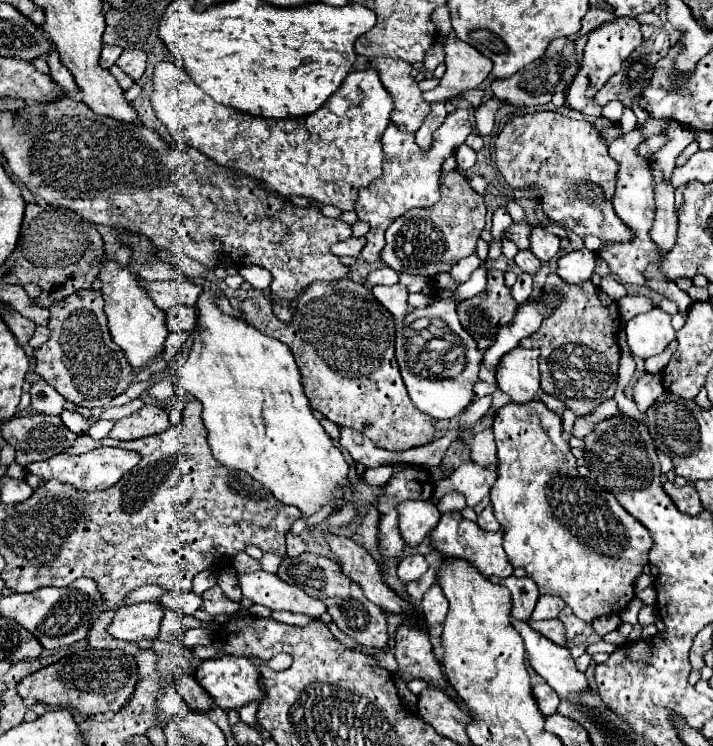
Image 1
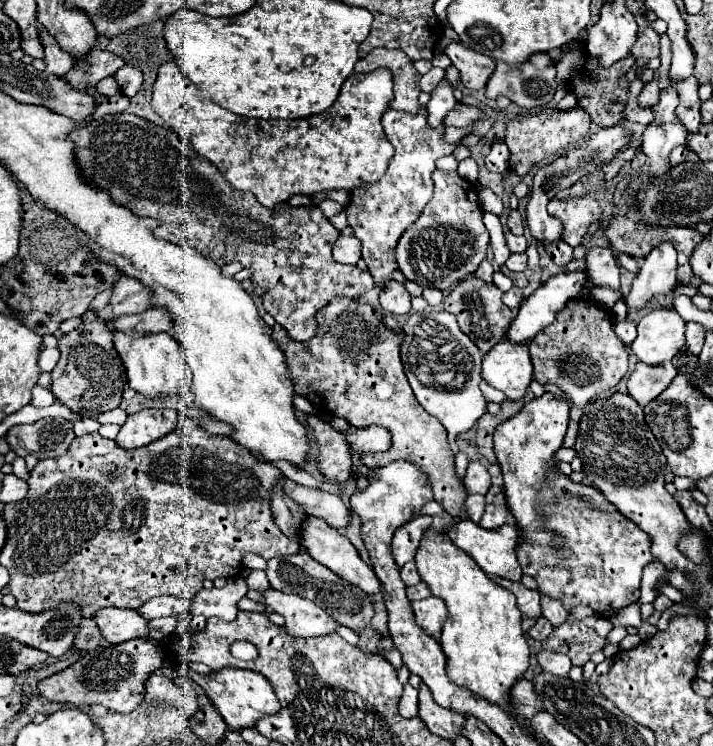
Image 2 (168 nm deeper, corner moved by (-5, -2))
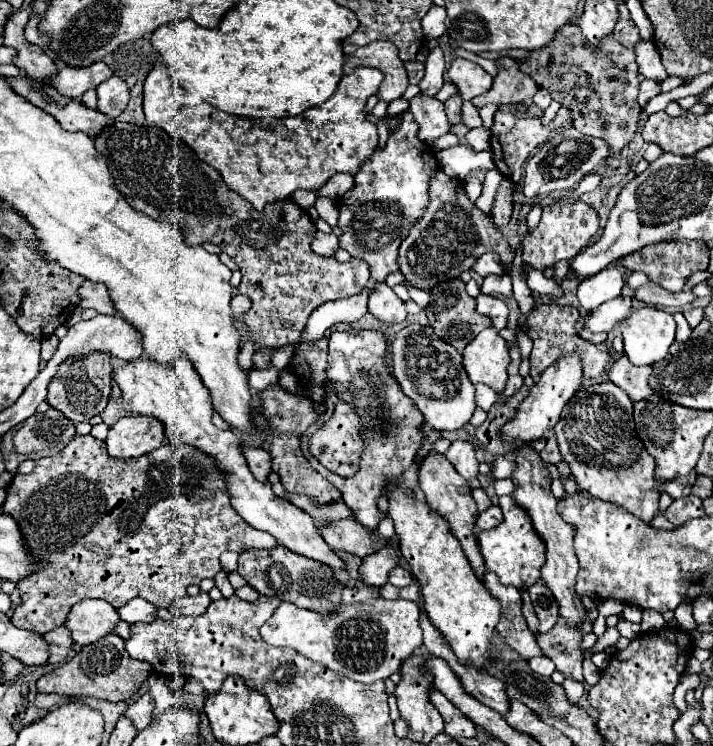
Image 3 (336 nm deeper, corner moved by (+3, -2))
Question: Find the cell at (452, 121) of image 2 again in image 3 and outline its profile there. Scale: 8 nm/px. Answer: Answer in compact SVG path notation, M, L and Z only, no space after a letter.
M419 93L409 101L409 105L413 117L417 117L417 123L421 127L421 139L425 139L425 143L433 143L437 137L451 131L451 123L441 101L429 99L423 93Z

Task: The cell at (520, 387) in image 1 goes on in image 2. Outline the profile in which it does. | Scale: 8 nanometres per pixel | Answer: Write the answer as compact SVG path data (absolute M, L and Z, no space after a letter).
M503 339L483 357L483 381L503 391L507 399L521 399L533 379L533 363L525 345Z

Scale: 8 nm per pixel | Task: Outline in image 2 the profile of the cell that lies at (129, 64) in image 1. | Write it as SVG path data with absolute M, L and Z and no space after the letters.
M125 65L115 73L115 79L117 79L117 85L125 97L135 97L143 83L143 73L135 67Z

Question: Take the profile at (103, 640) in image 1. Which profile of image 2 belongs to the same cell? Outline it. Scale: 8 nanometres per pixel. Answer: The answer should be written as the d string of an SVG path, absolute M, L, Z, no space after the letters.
M83 619L83 621L79 623L79 631L77 631L77 635L75 635L73 647L75 647L75 649L81 649L81 651L93 651L93 649L99 647L101 639L103 639L103 637L101 637L95 621L93 621L93 619Z

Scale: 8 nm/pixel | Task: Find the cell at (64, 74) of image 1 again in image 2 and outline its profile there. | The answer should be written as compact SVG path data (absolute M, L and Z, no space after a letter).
M39 25L39 35L41 35L43 49L45 49L45 57L43 57L43 61L47 65L45 71L49 71L49 73L53 73L57 77L63 77L65 71L73 67L75 59L71 57L71 53L63 51L59 47L59 43L55 43L55 37L43 25Z

